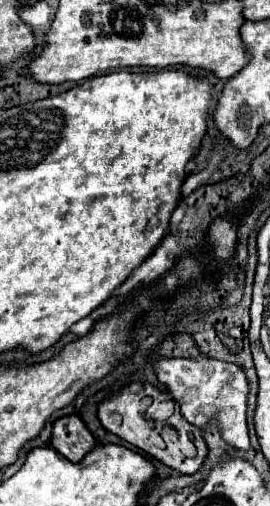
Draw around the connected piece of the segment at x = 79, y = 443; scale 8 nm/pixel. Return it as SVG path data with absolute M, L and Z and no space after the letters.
M78 415L56 419L50 443L60 455L66 455L70 461L82 461L86 457L86 451L94 449L94 437Z

